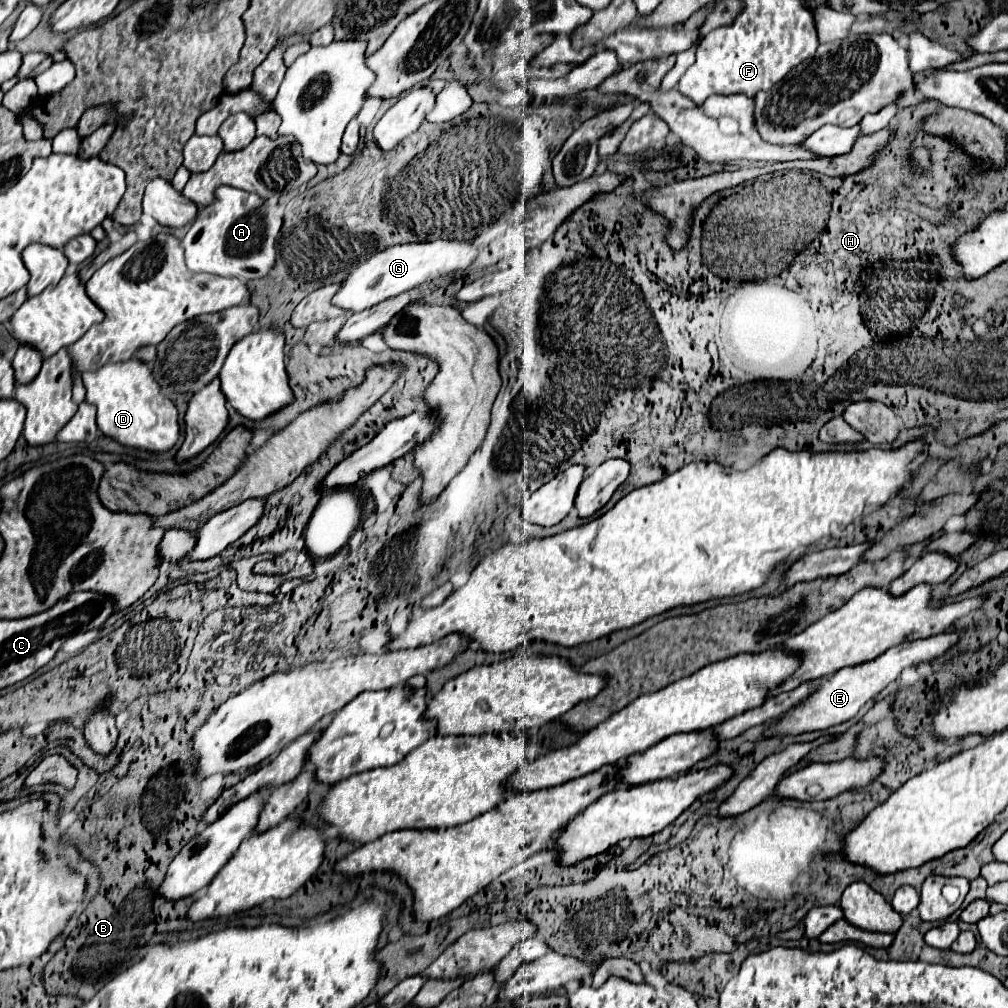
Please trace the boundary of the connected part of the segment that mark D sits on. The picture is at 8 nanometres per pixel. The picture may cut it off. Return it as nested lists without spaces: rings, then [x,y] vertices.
[[[128,360],[106,364],[94,372],[86,372],[82,380],[86,388],[86,402],[96,408],[96,426],[106,438],[112,438],[126,448],[156,454],[174,448],[180,436],[178,410],[172,400],[160,394],[160,386],[144,362]]]

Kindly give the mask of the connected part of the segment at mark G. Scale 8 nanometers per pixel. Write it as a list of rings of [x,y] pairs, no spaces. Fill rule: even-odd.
[[[432,240],[432,242],[414,242],[414,244],[402,244],[402,246],[390,246],[382,252],[376,252],[368,260],[360,262],[352,272],[340,282],[338,292],[334,294],[332,302],[338,308],[350,310],[350,312],[362,312],[370,306],[376,306],[382,300],[388,300],[392,296],[398,296],[418,284],[424,284],[428,280],[440,278],[454,270],[466,270],[474,258],[478,256],[476,246],[472,242],[456,242],[456,240]]]

